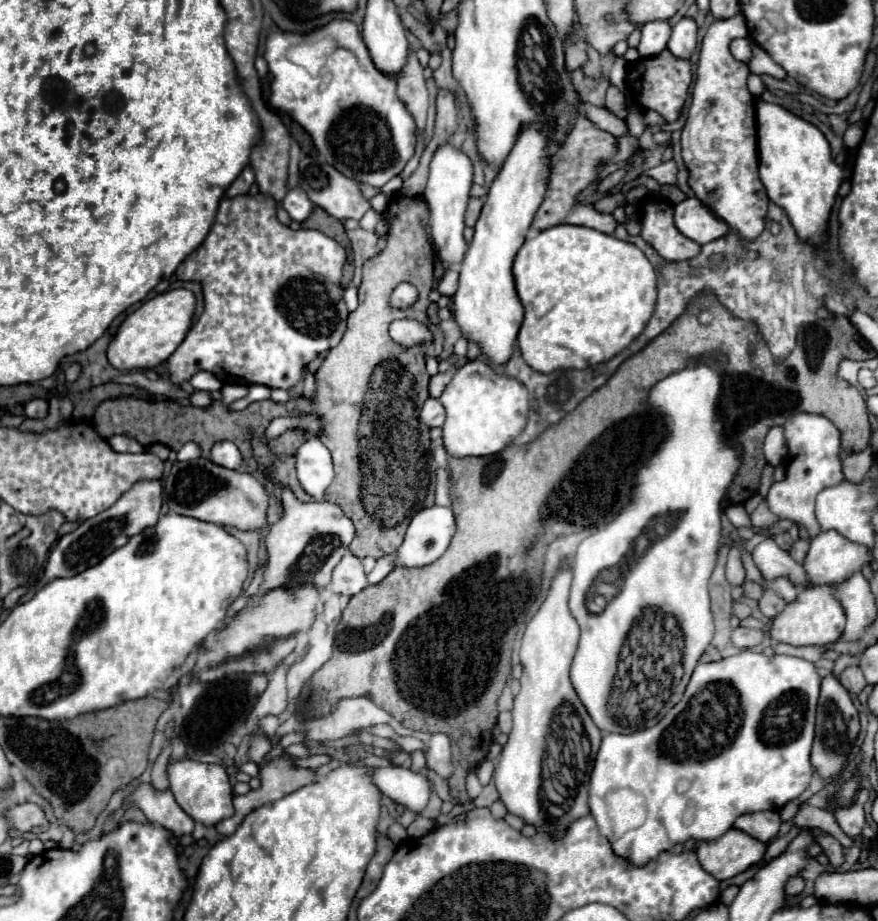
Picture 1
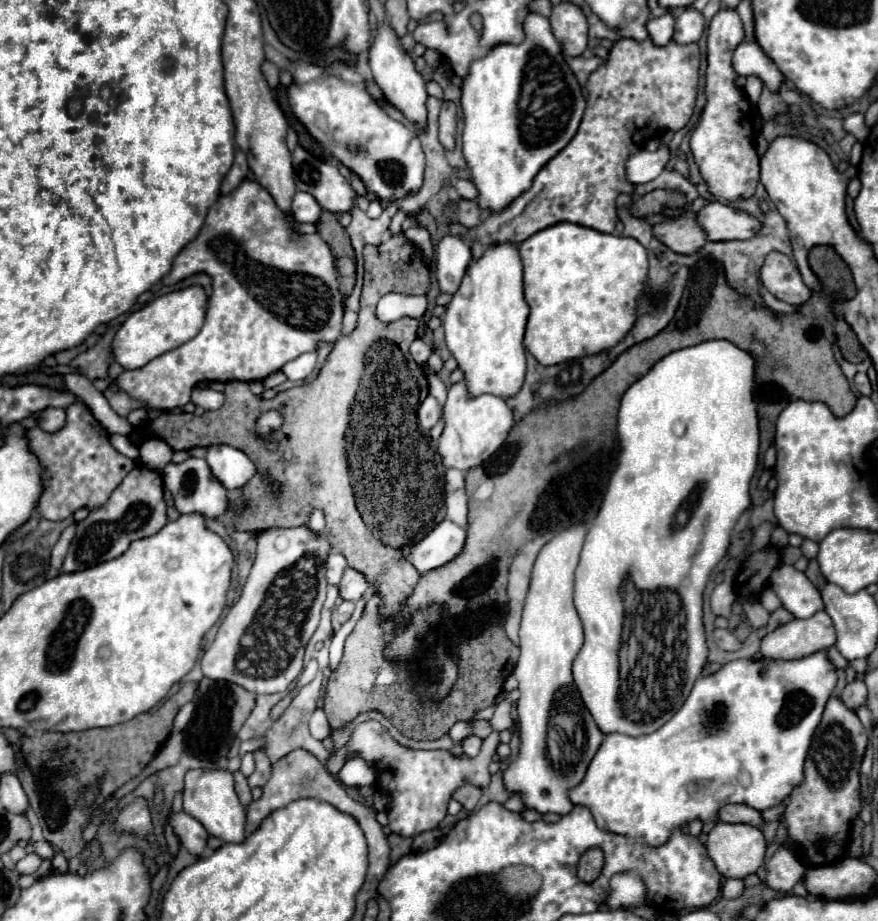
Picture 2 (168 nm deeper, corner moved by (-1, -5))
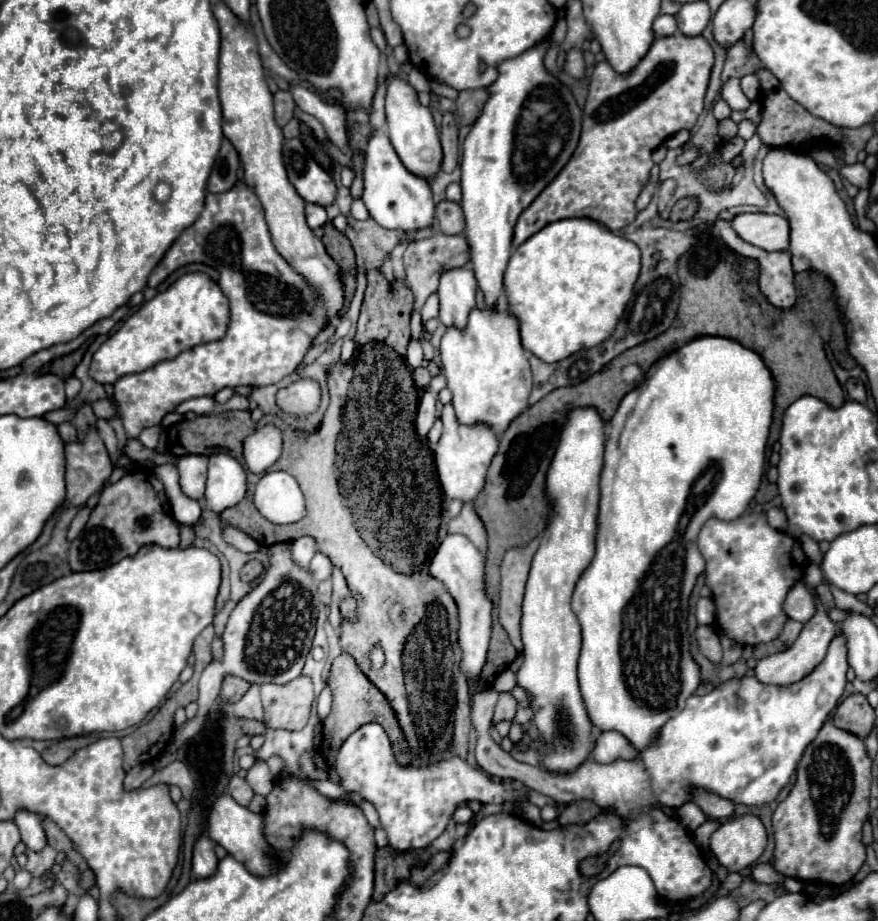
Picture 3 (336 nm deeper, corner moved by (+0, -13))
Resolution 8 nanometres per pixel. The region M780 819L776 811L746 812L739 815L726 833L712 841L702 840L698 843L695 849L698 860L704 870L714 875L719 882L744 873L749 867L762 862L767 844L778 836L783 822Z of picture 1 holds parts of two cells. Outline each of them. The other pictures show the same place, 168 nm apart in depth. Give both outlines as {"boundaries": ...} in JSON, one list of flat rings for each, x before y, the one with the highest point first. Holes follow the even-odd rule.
{"boundaries":[[[776,811,746,812,735,819,733,826,768,844,778,836,780,824,783,822,780,819]],[[732,826,712,841,702,840,695,849,705,871,720,881,744,873,761,863,767,844]]]}

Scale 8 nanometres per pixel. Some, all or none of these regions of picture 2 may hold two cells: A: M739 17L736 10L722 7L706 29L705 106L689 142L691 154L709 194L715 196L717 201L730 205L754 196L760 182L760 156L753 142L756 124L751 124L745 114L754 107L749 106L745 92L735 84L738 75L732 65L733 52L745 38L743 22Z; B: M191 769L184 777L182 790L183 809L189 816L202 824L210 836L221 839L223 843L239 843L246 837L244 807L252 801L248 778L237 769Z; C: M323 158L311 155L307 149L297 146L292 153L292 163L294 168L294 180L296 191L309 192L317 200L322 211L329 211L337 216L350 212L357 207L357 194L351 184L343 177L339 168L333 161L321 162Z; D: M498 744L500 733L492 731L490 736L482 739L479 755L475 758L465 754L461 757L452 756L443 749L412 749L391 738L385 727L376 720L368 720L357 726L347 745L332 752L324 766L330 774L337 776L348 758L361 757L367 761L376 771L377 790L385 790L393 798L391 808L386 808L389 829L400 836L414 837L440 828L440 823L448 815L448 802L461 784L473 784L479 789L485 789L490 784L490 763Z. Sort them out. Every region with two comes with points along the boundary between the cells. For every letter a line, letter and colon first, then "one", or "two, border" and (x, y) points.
A: one
B: two, border (233, 770), (234, 791), (238, 801), (244, 806)
C: one
D: one

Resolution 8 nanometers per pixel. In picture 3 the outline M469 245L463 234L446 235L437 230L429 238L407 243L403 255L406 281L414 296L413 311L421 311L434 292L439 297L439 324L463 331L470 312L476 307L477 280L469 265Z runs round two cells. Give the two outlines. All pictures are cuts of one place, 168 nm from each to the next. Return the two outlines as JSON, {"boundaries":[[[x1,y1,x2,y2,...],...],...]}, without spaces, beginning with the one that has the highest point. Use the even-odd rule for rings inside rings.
{"boundaries":[[[439,230,429,238,407,243,403,255,403,265,406,272,404,283,413,292,413,311,421,311,428,296,437,292,440,277,444,272,470,266,468,251,469,245,463,234,446,235]],[[471,267,456,268,440,277,439,324,463,331,470,312,476,307,477,280]]]}

